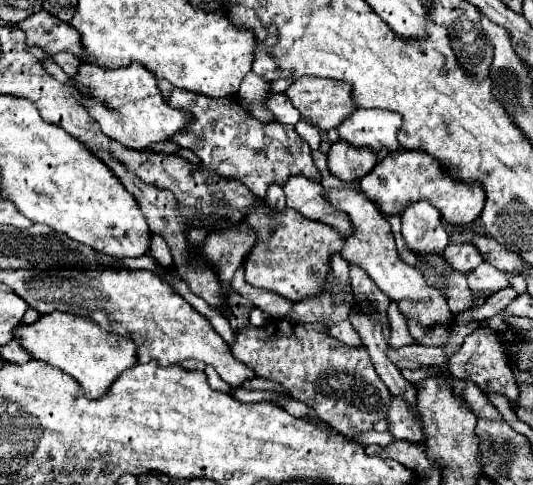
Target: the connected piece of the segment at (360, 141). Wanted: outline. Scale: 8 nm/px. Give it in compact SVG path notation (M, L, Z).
M357 109L339 127L339 137L355 147L369 147L373 153L387 147L389 151L399 149L397 133L403 117L399 113L383 109Z

